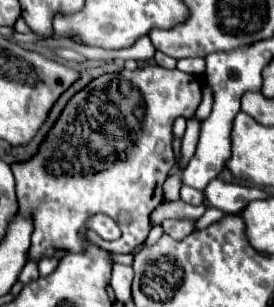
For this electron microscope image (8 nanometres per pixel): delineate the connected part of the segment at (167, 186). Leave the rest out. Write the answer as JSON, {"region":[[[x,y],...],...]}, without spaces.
{"region":[[[178,170],[166,179],[163,184],[163,196],[165,200],[177,201],[180,199],[181,174],[183,170]]]}

